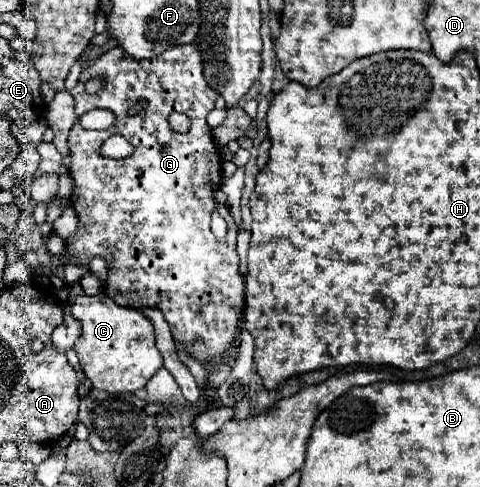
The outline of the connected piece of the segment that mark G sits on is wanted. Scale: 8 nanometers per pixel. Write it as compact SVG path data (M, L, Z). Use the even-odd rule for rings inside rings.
M194 44L174 46L174 48L168 48L168 50L162 52L162 54L154 56L154 58L146 58L146 60L136 60L136 58L132 58L130 54L126 54L120 46L116 46L116 48L110 48L108 52L104 52L92 66L88 66L88 68L80 74L78 84L72 88L72 94L74 94L74 100L76 100L76 106L74 106L76 116L82 116L82 114L86 114L86 112L90 112L90 110L94 110L94 108L110 108L110 110L116 114L116 124L114 124L112 128L108 128L108 130L86 130L86 128L82 128L82 126L76 122L76 124L70 128L70 134L68 134L68 146L70 146L70 168L68 168L68 170L70 170L70 176L72 176L74 182L76 182L76 184L74 184L74 192L72 192L70 198L72 198L72 206L74 206L76 214L78 214L78 228L76 228L76 232L66 240L66 246L68 246L68 256L70 256L72 260L78 260L78 262L68 262L68 264L64 264L64 282L66 282L68 286L70 286L70 284L76 284L76 282L88 272L90 260L92 260L94 256L102 258L102 260L106 262L106 266L108 266L106 294L108 294L112 300L116 300L116 302L122 304L122 306L136 308L136 310L140 310L140 308L158 308L158 310L162 310L166 322L170 324L170 330L172 330L172 336L174 336L176 344L180 344L180 346L182 346L192 358L196 358L206 370L210 370L210 372L226 372L226 370L232 370L232 366L234 366L234 362L236 362L236 354L238 354L238 336L240 336L240 328L244 326L242 312L244 312L246 280L244 280L244 276L242 276L242 272L240 272L240 256L238 256L238 252L236 252L236 232L238 232L236 222L234 222L234 218L230 216L228 206L222 204L222 202L218 202L218 200L214 198L214 194L220 190L220 184L222 184L222 156L220 156L218 146L216 146L216 142L214 142L212 130L210 130L210 126L206 124L206 116L210 114L210 110L214 110L214 102L216 102L216 98L218 98L218 92L214 92L214 90L208 86L208 82L206 82L206 78L204 78L204 74L202 74L202 66L204 66L202 50L200 50L198 46L194 46ZM94 74L102 74L104 80L106 80L106 86L104 86L102 92L98 92L98 94L92 96L92 94L86 92L84 86L86 86L86 82L90 80L90 76L94 76ZM140 98L148 100L148 108L142 110L142 112L132 112L132 104L134 104L136 100L140 100ZM170 112L182 112L182 114L186 114L186 116L192 120L190 132L178 134L178 132L170 130L170 126L168 126L168 114L170 114ZM114 134L124 136L124 138L134 146L134 152L132 152L130 156L126 156L126 158L104 158L104 156L100 154L102 144L104 144L110 136L114 136ZM212 212L218 212L218 214L228 222L228 234L226 234L224 240L216 240L216 238L212 236L212 232L210 232L210 216L212 216Z

